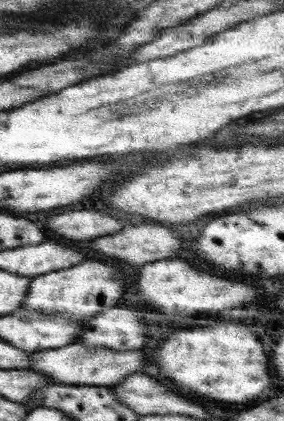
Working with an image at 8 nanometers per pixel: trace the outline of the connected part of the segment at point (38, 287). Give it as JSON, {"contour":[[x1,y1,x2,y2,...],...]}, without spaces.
{"contour":[[87,261,57,272,34,276,23,303,27,311,41,311,51,316,65,316,75,320,93,318,111,309,127,291,127,281,121,279,119,269,105,261]]}

